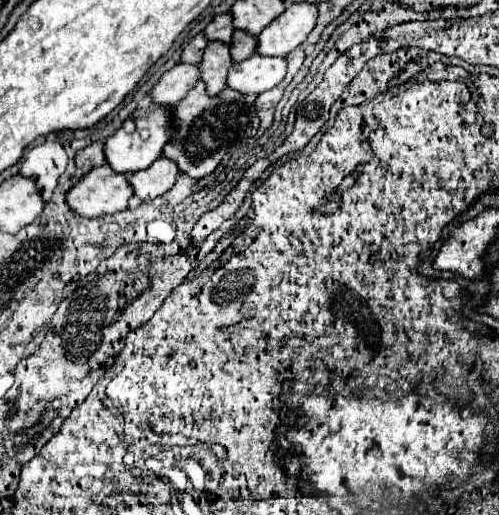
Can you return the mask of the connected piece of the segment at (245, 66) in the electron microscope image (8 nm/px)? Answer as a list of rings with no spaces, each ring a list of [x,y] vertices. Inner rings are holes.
[[[254,54],[230,68],[228,86],[242,94],[262,94],[280,84],[286,76],[286,70],[286,58]]]

